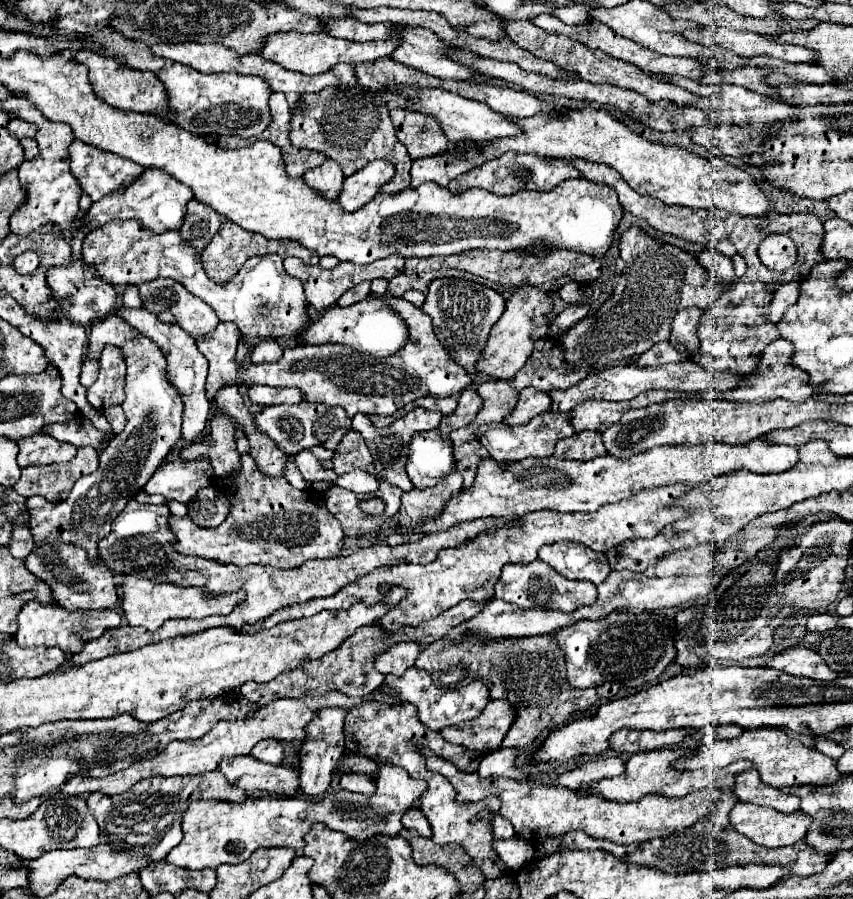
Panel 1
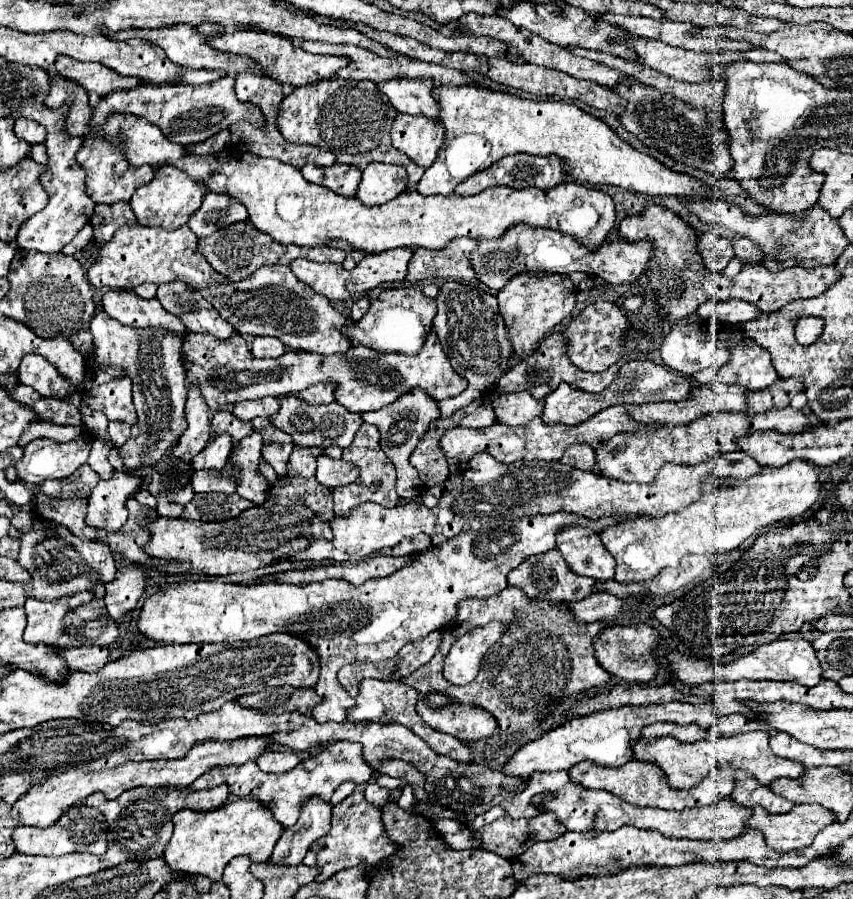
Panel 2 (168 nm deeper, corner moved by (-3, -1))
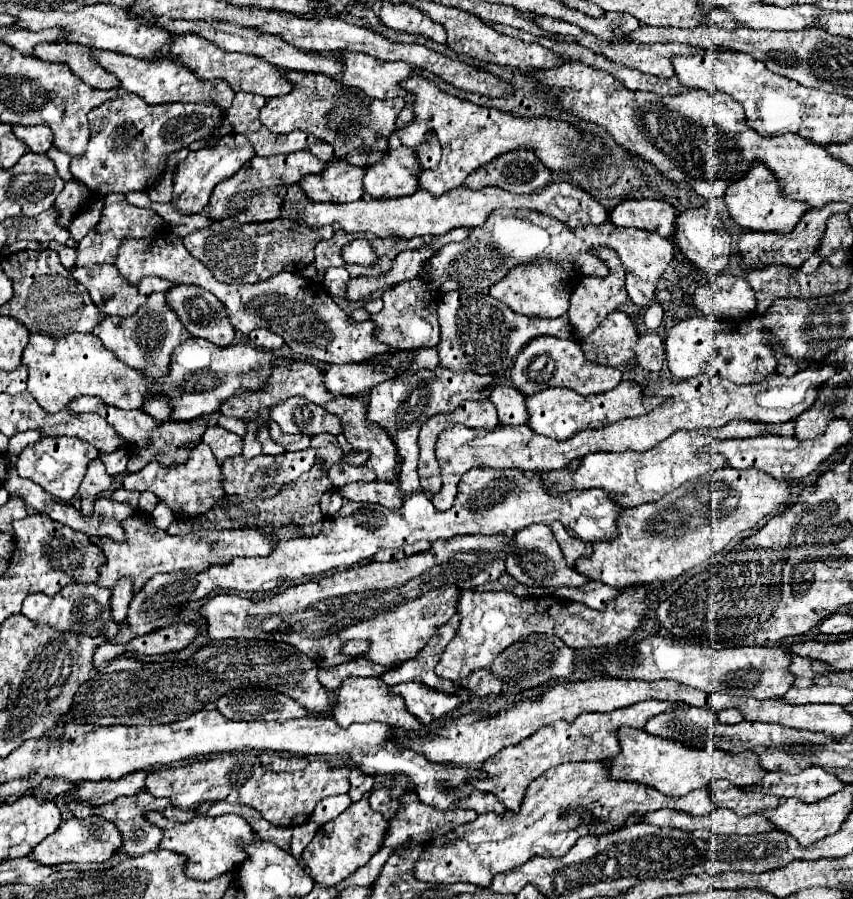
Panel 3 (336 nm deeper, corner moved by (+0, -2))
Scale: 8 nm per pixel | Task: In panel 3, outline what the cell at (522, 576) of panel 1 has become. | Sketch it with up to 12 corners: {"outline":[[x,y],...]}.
{"outline":[[551,528],[515,532],[505,566],[519,584],[549,590],[589,580],[567,566]]}

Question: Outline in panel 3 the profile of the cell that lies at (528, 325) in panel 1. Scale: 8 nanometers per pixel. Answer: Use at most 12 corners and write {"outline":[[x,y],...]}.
{"outline":[[543,260],[513,268],[489,294],[517,314],[567,314],[573,286]]}

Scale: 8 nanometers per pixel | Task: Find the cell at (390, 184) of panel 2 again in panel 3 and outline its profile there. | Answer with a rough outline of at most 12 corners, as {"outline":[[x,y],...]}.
{"outline":[[411,148],[387,152],[369,166],[363,190],[371,198],[413,194],[421,172]]}

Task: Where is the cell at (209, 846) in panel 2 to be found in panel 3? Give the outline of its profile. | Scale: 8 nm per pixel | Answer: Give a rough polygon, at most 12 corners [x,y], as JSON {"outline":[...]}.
{"outline":[[237,814],[149,822],[161,848],[187,858],[185,874],[203,882],[241,862],[257,840]]}

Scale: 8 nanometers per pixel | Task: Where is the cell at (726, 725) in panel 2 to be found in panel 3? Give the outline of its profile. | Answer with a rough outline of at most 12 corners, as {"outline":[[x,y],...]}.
{"outline":[[721,710],[717,714],[721,724],[739,724],[741,712]]}

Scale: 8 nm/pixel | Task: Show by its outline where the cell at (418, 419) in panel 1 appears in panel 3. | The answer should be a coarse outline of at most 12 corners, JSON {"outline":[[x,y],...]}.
{"outline":[[419,370],[369,392],[369,422],[401,458],[397,486],[419,490],[417,436],[429,416],[489,398],[493,376]]}

